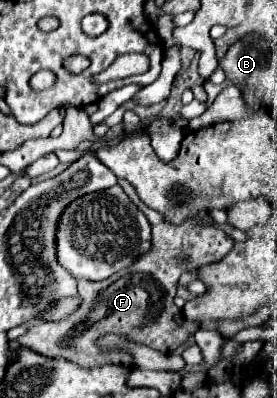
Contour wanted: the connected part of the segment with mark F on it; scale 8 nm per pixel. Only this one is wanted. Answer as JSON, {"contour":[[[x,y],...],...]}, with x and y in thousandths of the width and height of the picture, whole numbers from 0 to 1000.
{"contour":[[[426,450],[426,460],[455,480],[455,490],[484,505],[484,515],[498,515],[498,525],[534,545],[549,570],[549,631],[505,646],[477,671],[440,676],[375,706],[332,711],[289,701],[282,736],[296,746],[296,761],[267,786],[253,786],[253,796],[209,812],[116,817],[108,837],[72,847],[72,862],[87,872],[108,872],[123,887],[144,887],[159,897],[224,897],[303,927],[390,912],[477,927],[484,907],[469,887],[368,882],[347,867],[354,847],[419,837],[484,862],[534,867],[578,887],[621,887],[643,867],[657,867],[686,847],[686,822],[708,822],[708,812],[671,807],[650,776],[628,766],[646,701],[657,688],[708,676],[715,666],[794,656],[838,626],[845,606],[809,580],[722,565],[708,555],[664,555],[650,565],[621,565],[614,555],[592,550],[592,540],[534,525],[462,455]]]}

